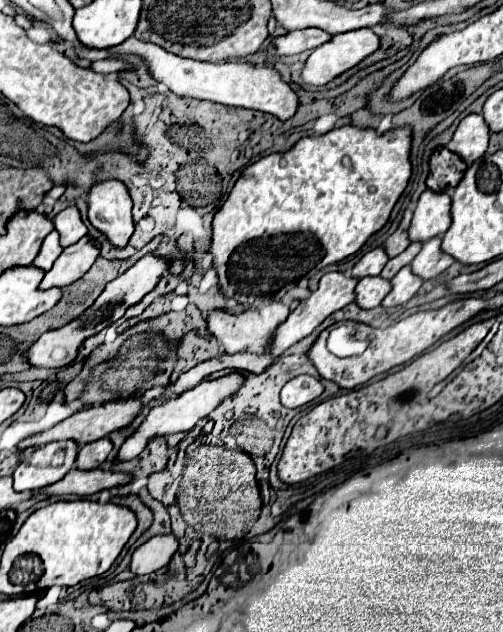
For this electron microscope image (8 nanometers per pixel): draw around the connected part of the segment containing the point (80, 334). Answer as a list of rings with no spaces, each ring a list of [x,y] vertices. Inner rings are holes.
[[[143,255],[133,267],[129,267],[123,275],[119,275],[117,279],[109,281],[105,291],[95,299],[95,303],[81,313],[79,317],[75,317],[73,321],[69,321],[65,327],[59,329],[49,329],[45,331],[29,349],[25,355],[25,361],[31,367],[67,367],[75,361],[75,357],[79,355],[79,347],[83,345],[85,339],[101,333],[107,325],[115,323],[117,319],[121,319],[125,315],[125,311],[133,305],[137,305],[149,291],[153,291],[159,283],[159,279],[163,277],[163,273],[169,269],[171,259],[169,257],[161,257],[161,255]]]

